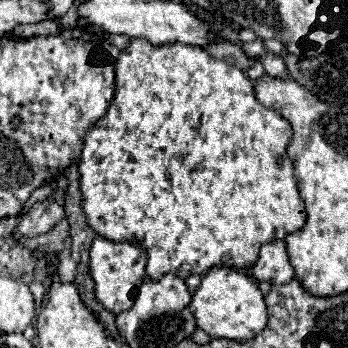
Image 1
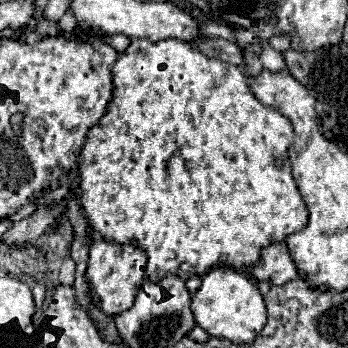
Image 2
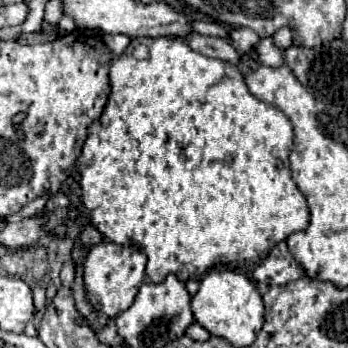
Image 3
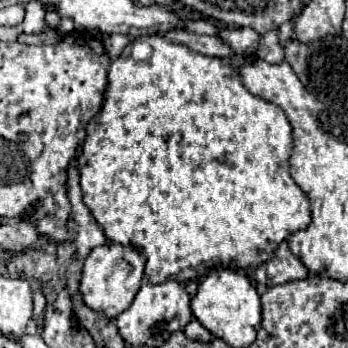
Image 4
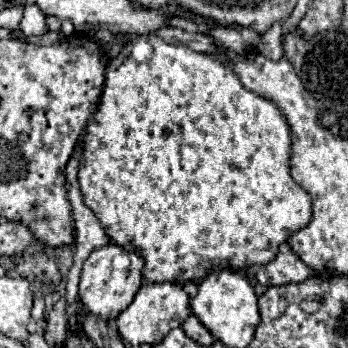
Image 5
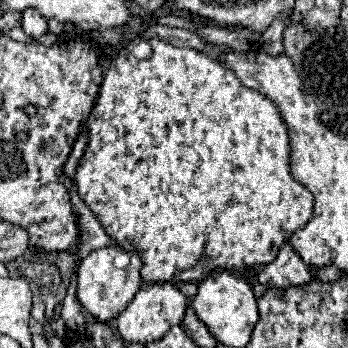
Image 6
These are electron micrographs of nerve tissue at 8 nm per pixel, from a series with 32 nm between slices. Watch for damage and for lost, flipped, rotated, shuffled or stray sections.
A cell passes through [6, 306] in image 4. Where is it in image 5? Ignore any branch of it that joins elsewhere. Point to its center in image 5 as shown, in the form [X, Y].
[7, 303]

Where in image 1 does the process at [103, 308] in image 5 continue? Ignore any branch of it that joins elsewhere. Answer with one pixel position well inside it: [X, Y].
[118, 268]

